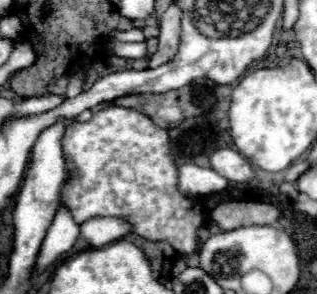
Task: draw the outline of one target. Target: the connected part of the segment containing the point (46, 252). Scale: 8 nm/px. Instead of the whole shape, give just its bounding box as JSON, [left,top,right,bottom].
[35,206,79,274]

